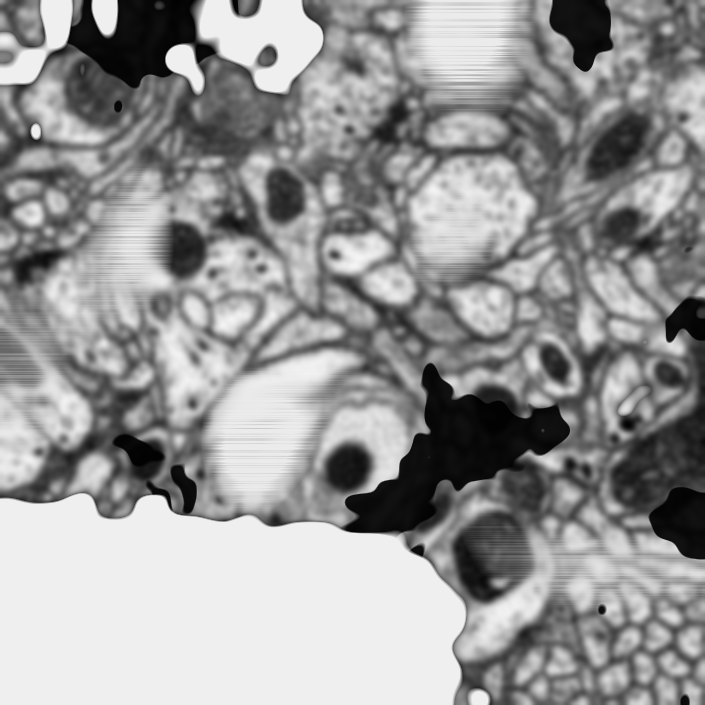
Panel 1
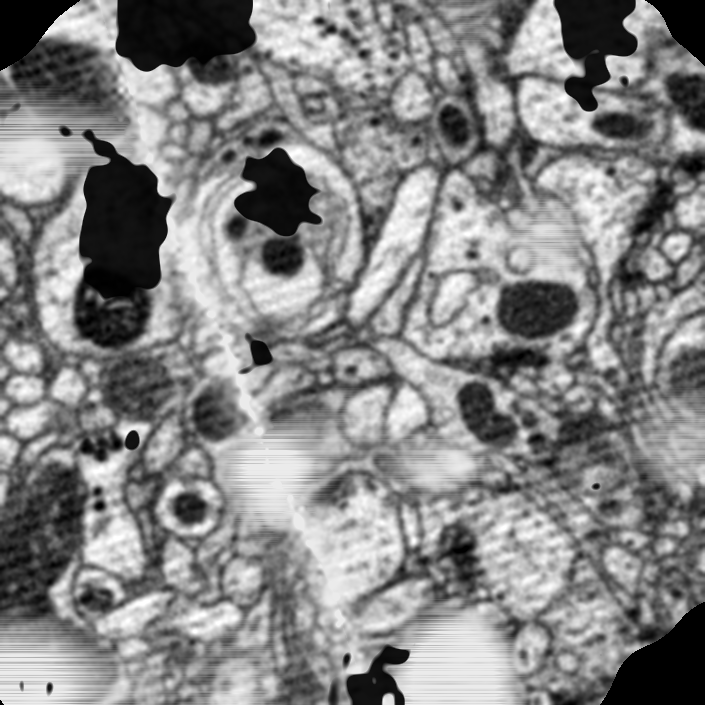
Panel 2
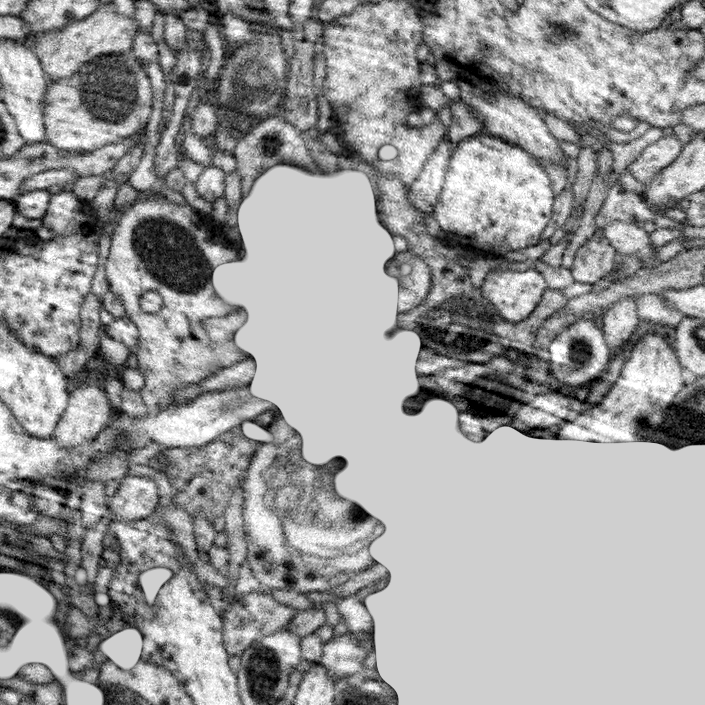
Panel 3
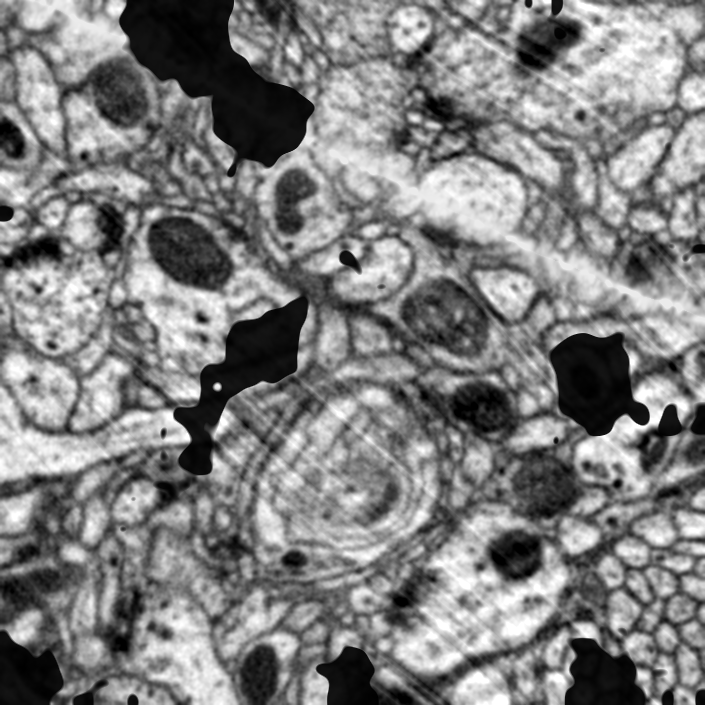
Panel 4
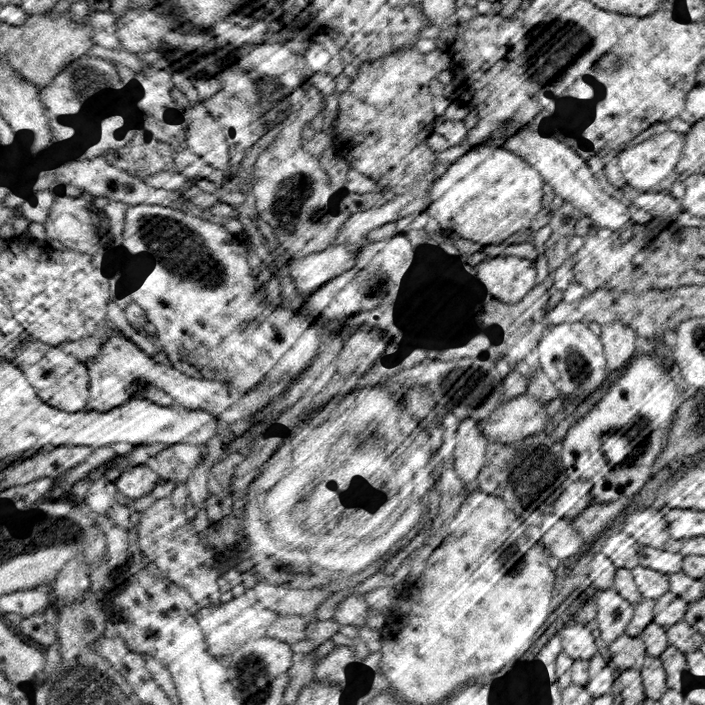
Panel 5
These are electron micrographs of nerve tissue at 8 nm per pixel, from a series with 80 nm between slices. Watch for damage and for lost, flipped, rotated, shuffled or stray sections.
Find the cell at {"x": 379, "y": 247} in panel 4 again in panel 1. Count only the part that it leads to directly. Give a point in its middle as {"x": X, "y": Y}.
{"x": 394, "y": 285}

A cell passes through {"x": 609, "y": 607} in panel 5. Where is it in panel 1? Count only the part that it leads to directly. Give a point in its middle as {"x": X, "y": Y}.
{"x": 596, "y": 637}

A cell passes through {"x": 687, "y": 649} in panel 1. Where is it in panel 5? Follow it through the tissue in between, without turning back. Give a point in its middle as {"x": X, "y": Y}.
{"x": 703, "y": 614}

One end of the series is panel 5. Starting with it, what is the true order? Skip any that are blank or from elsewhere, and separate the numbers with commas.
5, 4, 3, 2, 1

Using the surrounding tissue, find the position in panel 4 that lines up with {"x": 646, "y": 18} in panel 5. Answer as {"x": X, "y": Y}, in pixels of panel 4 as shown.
{"x": 641, "y": 1}

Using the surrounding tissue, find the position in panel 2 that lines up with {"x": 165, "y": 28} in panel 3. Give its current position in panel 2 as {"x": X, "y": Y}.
{"x": 703, "y": 458}

